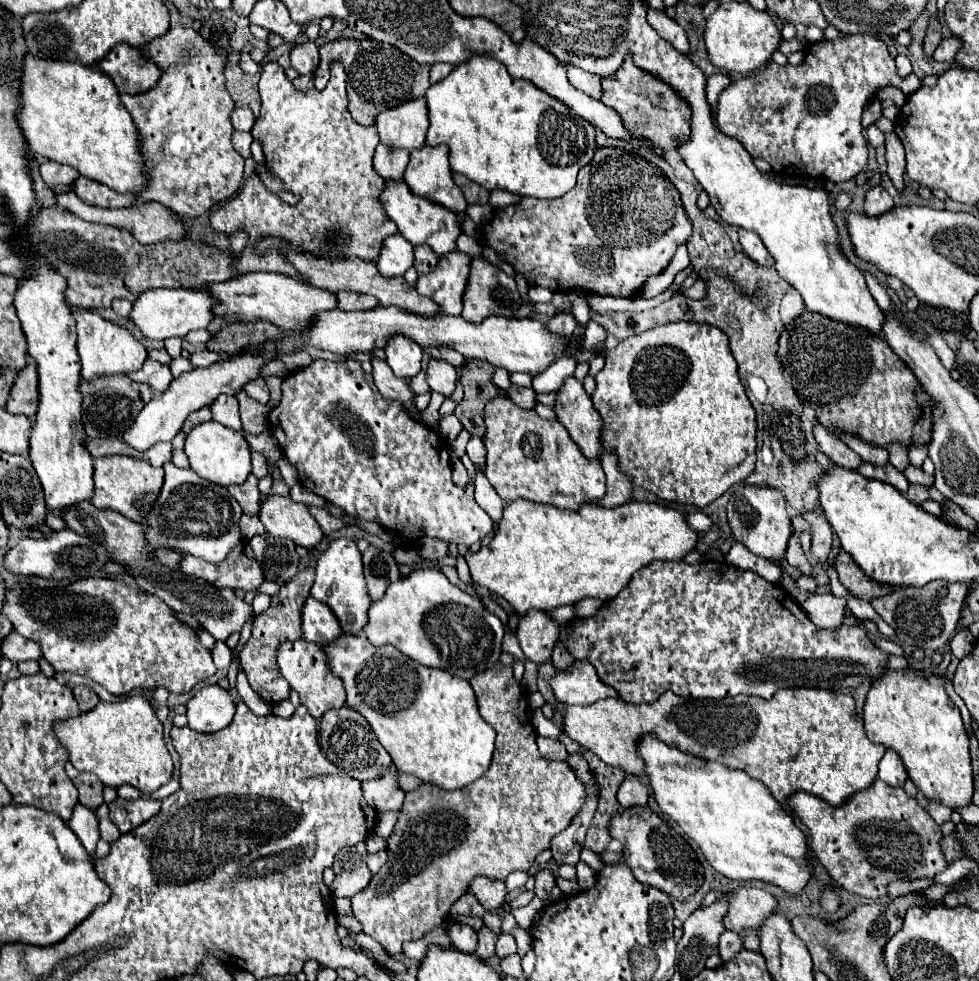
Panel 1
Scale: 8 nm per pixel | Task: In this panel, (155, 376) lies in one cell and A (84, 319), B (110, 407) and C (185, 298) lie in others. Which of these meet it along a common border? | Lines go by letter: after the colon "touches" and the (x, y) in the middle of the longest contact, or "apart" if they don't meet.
A: touches (140, 367)
B: touches (142, 382)
C: apart

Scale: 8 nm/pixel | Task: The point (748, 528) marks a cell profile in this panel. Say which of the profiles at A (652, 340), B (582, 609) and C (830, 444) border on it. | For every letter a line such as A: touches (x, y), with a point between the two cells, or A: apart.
A: touches (736, 484)
B: apart
C: apart

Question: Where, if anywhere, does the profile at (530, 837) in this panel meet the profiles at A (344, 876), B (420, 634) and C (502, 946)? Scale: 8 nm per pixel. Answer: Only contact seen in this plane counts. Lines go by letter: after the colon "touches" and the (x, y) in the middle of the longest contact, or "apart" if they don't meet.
A: touches (364, 888)
B: touches (483, 671)
C: apart

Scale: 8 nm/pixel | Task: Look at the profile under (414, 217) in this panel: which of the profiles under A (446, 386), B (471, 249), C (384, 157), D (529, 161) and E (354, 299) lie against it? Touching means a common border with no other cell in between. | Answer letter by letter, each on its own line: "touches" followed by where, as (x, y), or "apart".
A: apart
B: touches (457, 240)
C: touches (393, 180)
D: apart
E: apart

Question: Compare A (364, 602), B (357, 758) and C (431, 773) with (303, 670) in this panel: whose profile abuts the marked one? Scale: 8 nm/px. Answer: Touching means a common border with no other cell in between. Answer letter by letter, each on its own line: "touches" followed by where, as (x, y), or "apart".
A: apart
B: touches (330, 709)
C: touches (334, 674)

